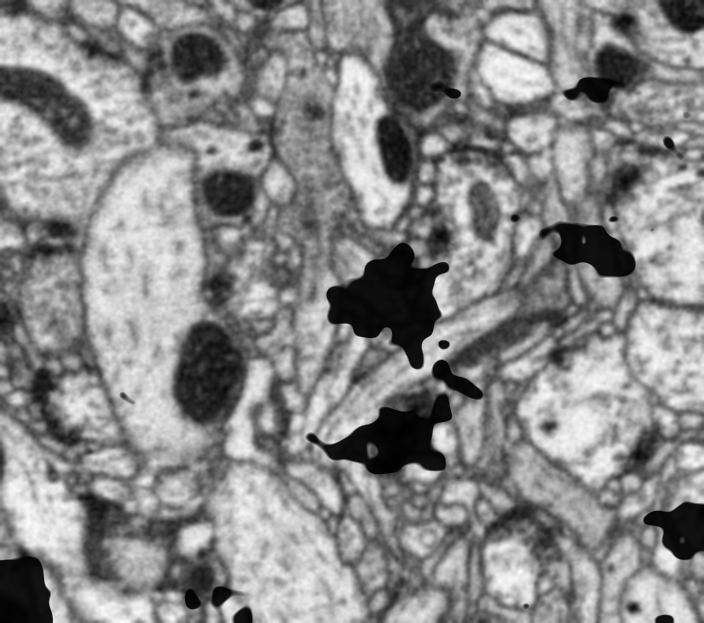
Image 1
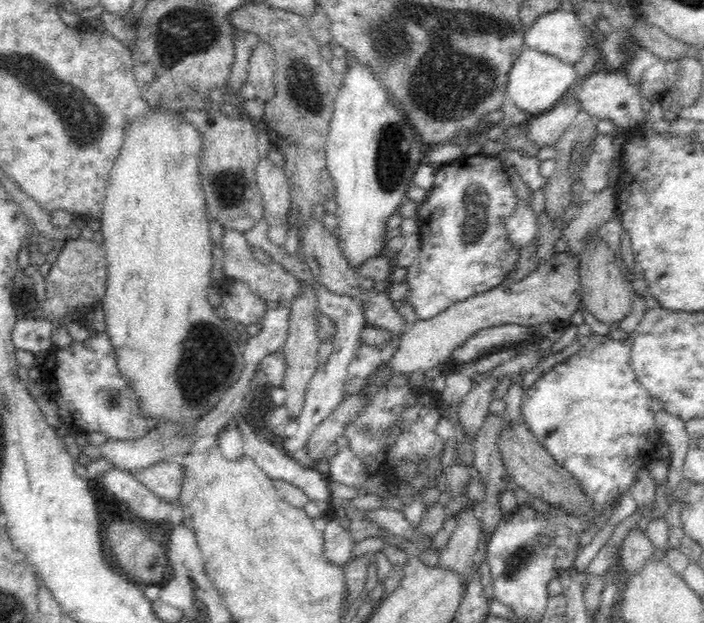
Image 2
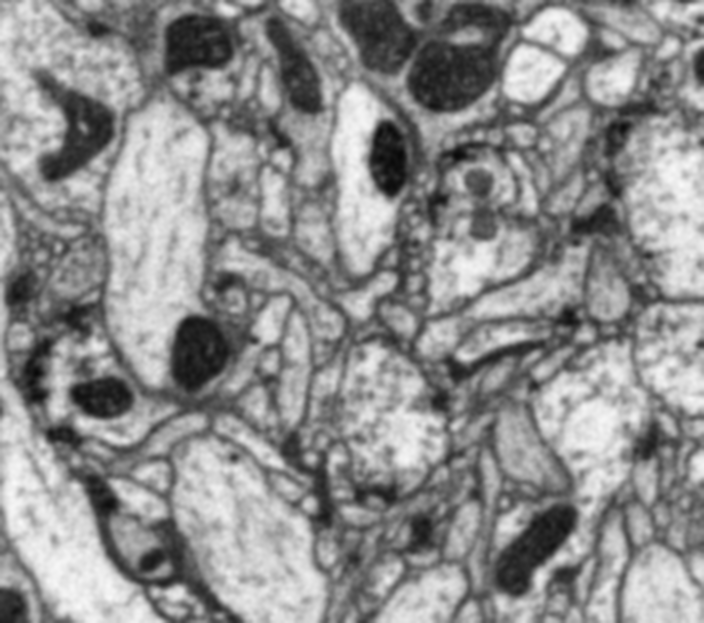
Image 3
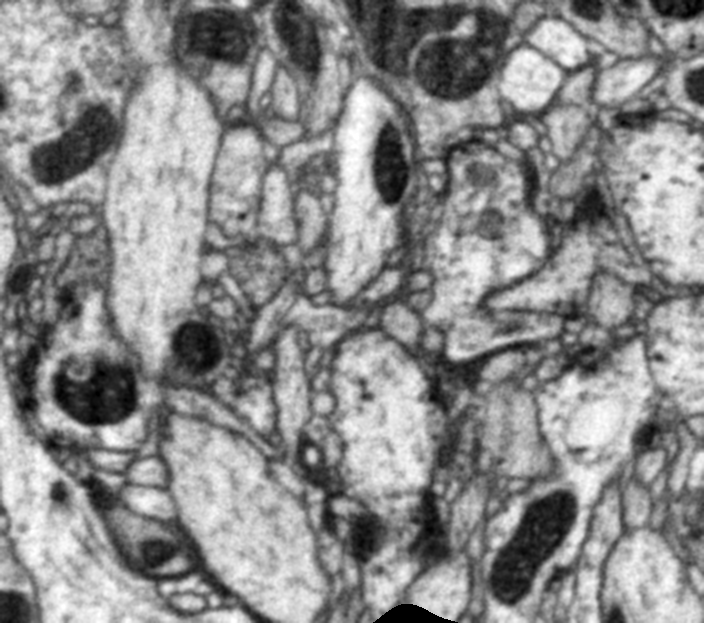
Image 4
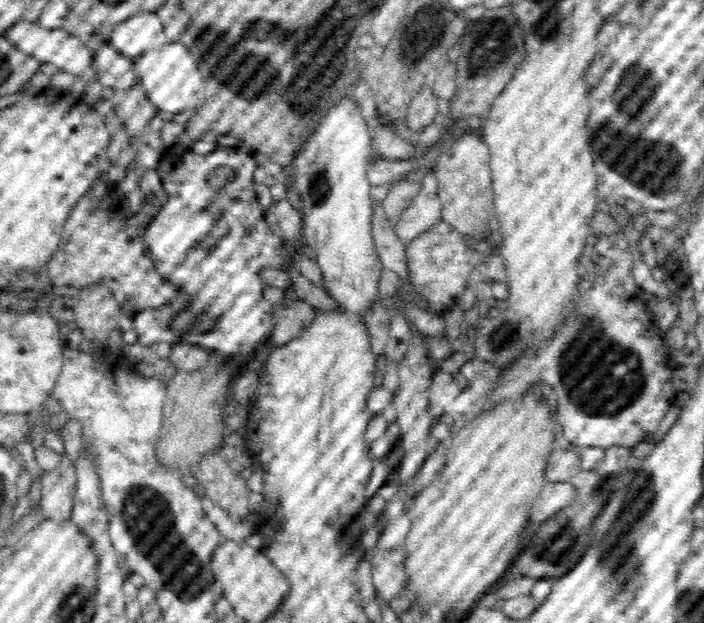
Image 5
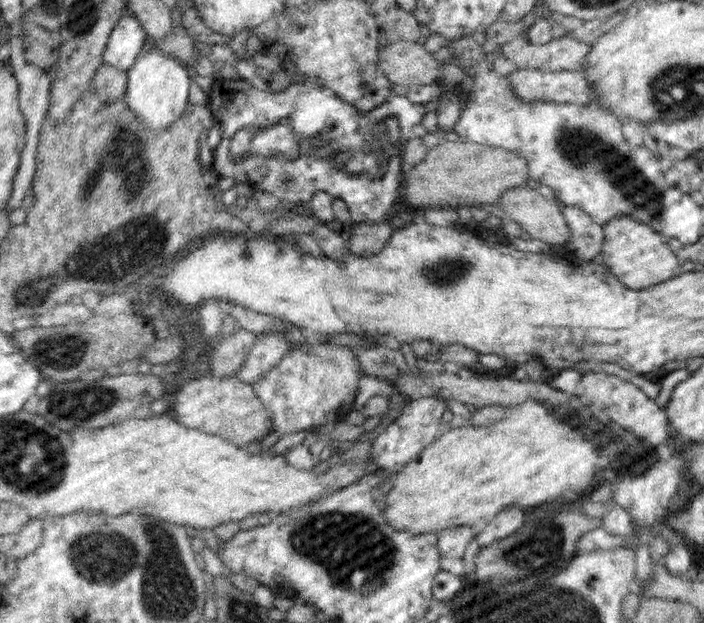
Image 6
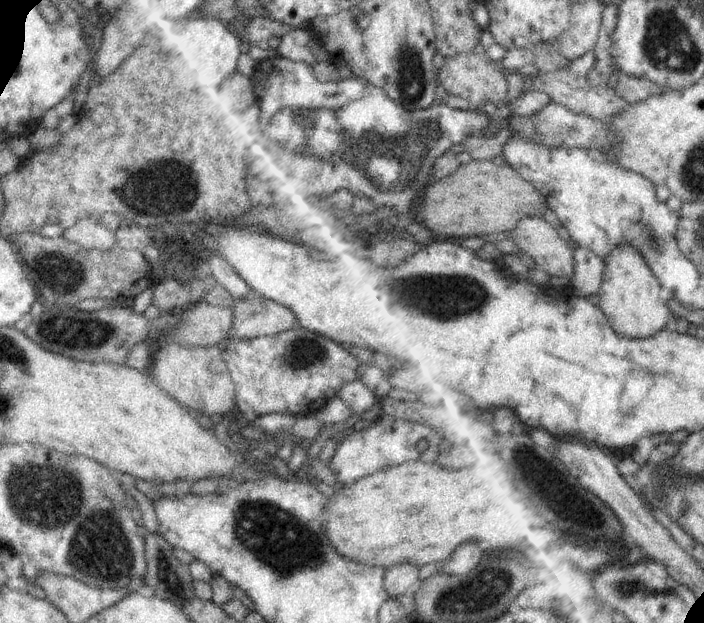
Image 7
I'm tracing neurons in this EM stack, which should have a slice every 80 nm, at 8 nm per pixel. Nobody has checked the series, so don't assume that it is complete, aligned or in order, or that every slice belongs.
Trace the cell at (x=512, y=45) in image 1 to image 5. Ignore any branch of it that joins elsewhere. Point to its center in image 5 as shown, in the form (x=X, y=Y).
(x=137, y=35)

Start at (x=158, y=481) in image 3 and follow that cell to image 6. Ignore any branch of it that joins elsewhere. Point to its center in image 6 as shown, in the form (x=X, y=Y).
(x=453, y=541)

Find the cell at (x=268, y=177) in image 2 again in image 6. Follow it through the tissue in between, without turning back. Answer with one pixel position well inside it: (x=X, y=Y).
(x=268, y=351)

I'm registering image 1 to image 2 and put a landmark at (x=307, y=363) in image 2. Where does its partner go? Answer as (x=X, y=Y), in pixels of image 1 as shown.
(x=317, y=355)

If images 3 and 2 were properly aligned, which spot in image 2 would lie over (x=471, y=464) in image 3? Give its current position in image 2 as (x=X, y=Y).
(x=471, y=461)

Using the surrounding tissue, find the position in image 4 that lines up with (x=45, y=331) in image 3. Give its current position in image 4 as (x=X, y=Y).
(x=40, y=332)

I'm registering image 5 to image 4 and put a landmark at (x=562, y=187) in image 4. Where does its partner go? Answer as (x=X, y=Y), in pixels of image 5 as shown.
(x=139, y=186)

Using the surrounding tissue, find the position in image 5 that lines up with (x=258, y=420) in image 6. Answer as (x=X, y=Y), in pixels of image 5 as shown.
(x=471, y=223)

